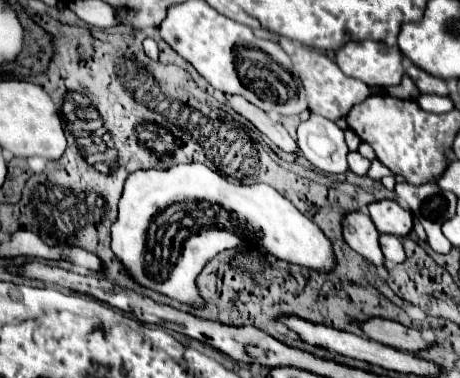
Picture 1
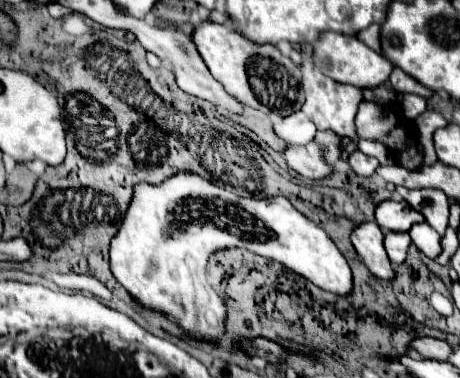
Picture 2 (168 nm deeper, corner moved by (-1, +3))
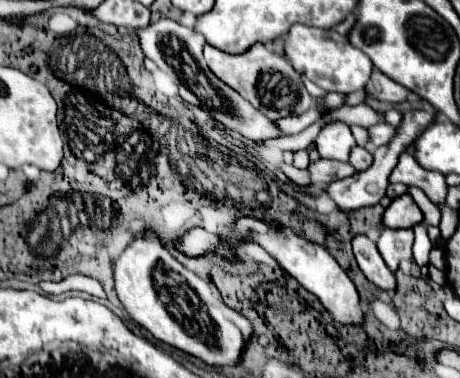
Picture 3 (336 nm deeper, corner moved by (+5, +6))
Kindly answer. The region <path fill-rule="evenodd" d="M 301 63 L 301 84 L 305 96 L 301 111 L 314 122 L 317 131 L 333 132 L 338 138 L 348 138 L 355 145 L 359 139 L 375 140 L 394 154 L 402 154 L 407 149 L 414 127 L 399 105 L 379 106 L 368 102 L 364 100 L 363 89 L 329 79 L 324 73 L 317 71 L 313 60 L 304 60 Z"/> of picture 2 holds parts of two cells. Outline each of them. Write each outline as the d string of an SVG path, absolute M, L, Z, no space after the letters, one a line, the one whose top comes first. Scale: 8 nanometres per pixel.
M304 60L301 63L301 84L305 96L301 111L314 122L317 131L333 132L338 138L348 138L350 143L357 145L359 138L355 117L359 110L359 104L364 100L363 89L336 83L329 79L328 76L324 76L324 73L317 71L313 60Z
M363 100L355 117L359 139L375 140L393 151L402 154L414 134L413 123L406 119L399 105L379 106Z

